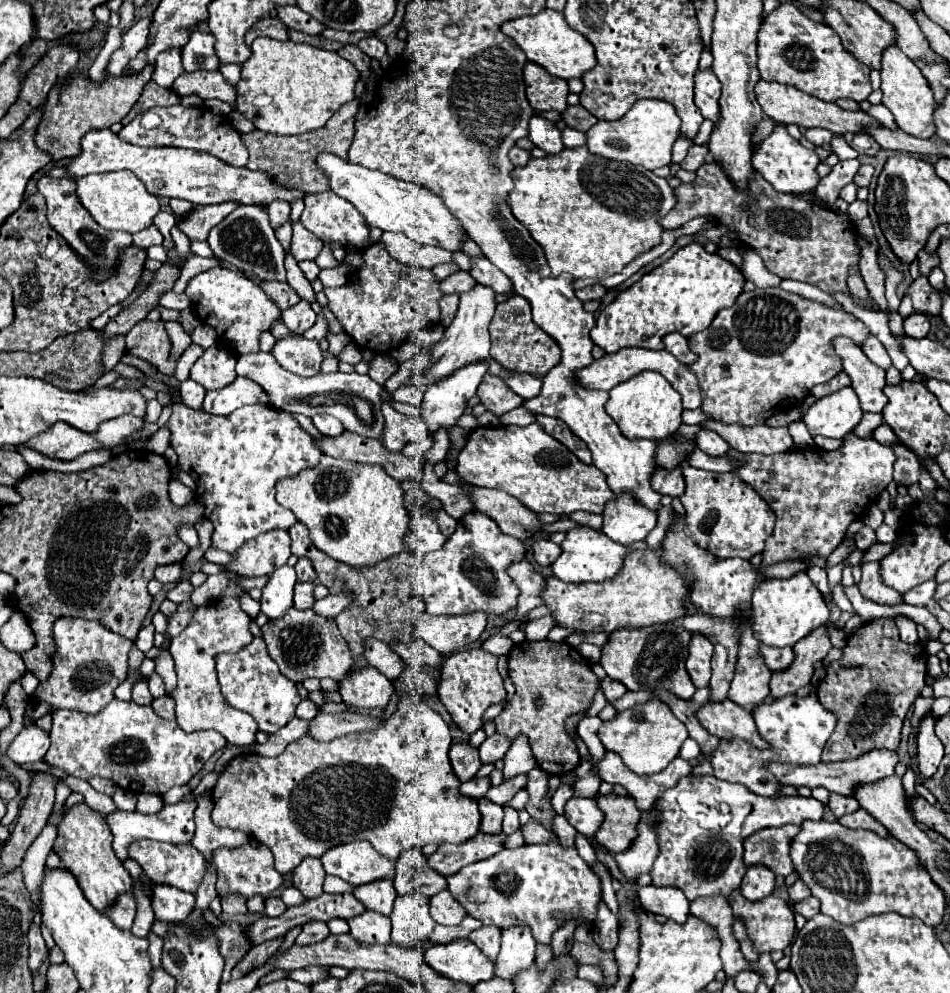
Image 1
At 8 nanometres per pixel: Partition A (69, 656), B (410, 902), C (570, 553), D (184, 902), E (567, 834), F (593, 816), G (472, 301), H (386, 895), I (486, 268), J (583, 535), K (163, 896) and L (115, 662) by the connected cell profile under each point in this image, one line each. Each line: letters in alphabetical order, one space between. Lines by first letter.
A L
B
C J
D K
E
F
G
H
I

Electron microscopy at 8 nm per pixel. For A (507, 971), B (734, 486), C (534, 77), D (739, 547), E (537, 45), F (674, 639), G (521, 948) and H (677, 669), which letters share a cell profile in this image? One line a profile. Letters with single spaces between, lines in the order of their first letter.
A G
B D
C
E
F H

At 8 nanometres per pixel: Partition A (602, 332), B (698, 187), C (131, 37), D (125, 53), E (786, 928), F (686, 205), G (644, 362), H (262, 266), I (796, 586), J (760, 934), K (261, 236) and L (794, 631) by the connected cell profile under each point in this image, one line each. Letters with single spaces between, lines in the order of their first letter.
A
B F
C D
E J
G
H K
I L

